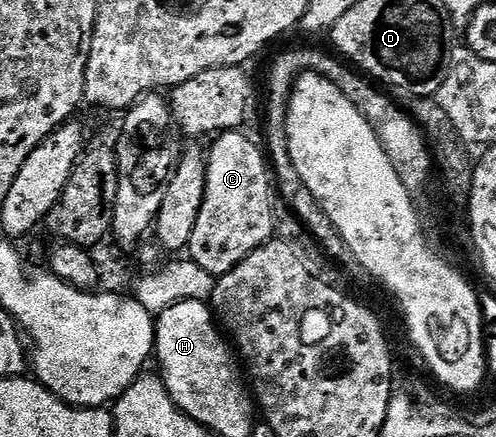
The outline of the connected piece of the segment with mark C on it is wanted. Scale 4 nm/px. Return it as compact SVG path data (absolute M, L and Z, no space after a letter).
M236 129L233 131L222 132L214 140L215 144L211 147L211 152L208 150L206 152L205 158L207 161L207 180L205 181L205 201L201 205L201 213L197 215L197 225L193 229L190 246L189 246L189 259L195 262L205 269L206 273L218 277L229 273L234 267L238 265L241 261L245 261L245 257L249 257L249 253L253 253L261 245L265 245L273 236L276 234L275 231L275 207L271 204L271 195L273 199L273 175L269 170L268 160L265 158L264 152L261 150L259 152L259 147L250 139L247 135L242 135L244 132L242 130Z

